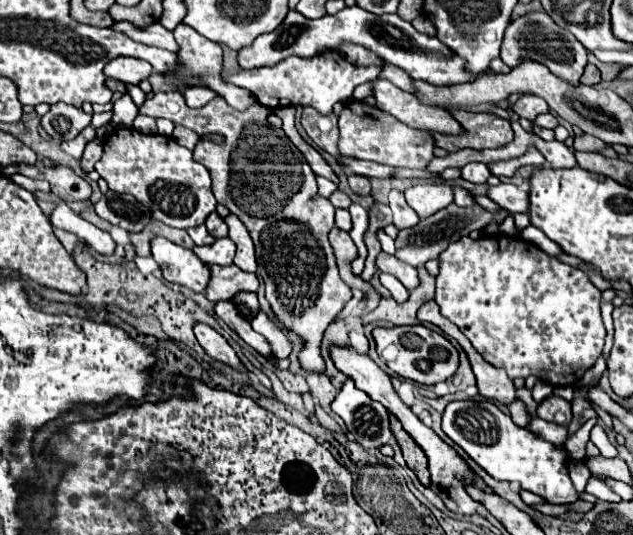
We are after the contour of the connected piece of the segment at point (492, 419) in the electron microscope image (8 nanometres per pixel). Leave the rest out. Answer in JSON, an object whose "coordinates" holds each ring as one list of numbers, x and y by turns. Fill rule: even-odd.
{"coordinates":[[452,401,444,413,442,413,442,431,456,443,460,445,480,467,484,467,494,479,500,481,518,481,522,485,522,489,528,489,532,493,542,495,548,503,572,503,578,499,578,493,568,477,568,469,566,469,566,459,564,455,548,441,544,441,542,437,534,435,530,429,526,427,518,427,510,415,502,413,494,403,490,401]]}

